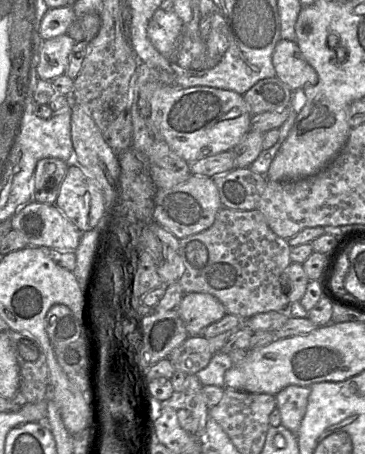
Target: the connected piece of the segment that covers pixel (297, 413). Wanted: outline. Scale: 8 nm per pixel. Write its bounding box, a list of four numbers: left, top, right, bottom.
[275,385,309,434]

